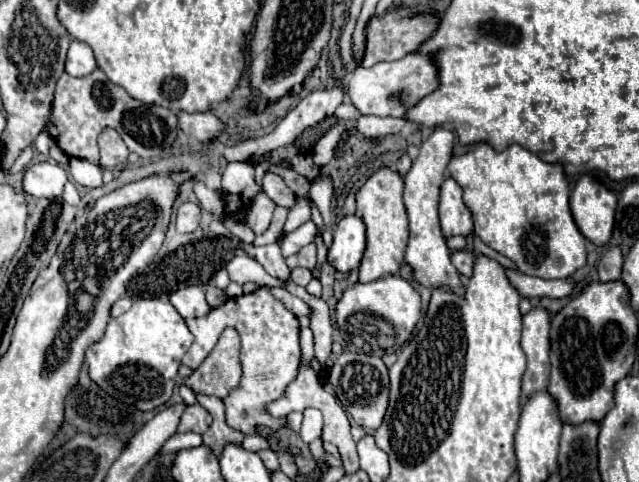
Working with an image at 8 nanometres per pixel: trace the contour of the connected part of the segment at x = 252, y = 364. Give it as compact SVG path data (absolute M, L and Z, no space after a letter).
M260 287L250 295L234 297L224 301L222 305L214 307L208 315L196 317L188 321L188 329L194 335L194 343L186 351L182 363L190 369L196 369L208 353L214 349L216 341L220 339L226 327L234 327L240 335L240 365L242 377L240 385L232 389L228 397L224 397L226 407L226 423L232 429L242 431L244 435L260 435L260 427L278 433L280 429L288 427L286 417L272 417L266 409L268 401L276 401L276 397L284 395L284 389L296 379L300 369L300 325L298 317L284 307L280 299L270 293L270 287Z

